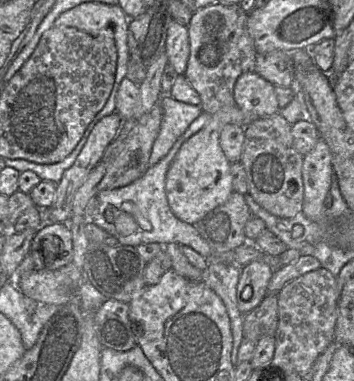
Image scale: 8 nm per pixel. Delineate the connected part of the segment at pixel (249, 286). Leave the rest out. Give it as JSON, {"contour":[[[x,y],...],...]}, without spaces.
{"contour":[[[256,260],[241,268],[237,285],[237,306],[245,315],[256,308],[267,295],[274,270],[264,261]]]}

